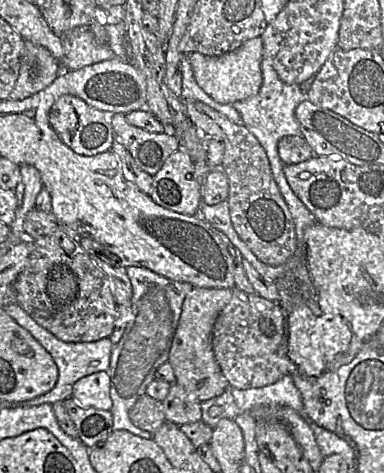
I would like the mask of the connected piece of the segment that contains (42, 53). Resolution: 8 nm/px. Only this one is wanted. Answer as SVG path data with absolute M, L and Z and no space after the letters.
M24 41L19 76L7 100L21 101L44 90L61 72L60 61L46 48Z

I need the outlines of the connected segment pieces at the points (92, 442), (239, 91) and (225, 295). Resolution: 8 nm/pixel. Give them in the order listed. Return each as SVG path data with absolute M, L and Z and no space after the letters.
M72 398L63 402L77 430L77 439L87 448L100 445L113 431L113 417L110 411L82 407Z
M261 37L243 43L239 48L227 54L210 57L200 53L187 54L195 80L200 88L220 104L233 104L255 96L262 84L261 61L263 42Z
M194 287L183 302L167 362L173 368L175 383L200 403L220 396L229 388L229 383L215 360L212 332L218 315L231 298L231 289Z

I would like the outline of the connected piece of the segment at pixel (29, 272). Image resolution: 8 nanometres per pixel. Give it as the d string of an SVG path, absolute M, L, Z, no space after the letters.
M66 233L31 240L27 264L13 284L16 302L40 326L64 342L109 338L117 318L110 283L89 255Z

